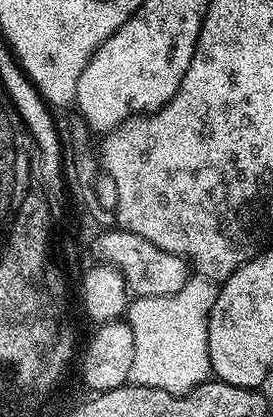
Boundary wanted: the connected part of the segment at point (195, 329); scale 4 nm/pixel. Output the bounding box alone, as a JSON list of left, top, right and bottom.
[126,275,217,393]

